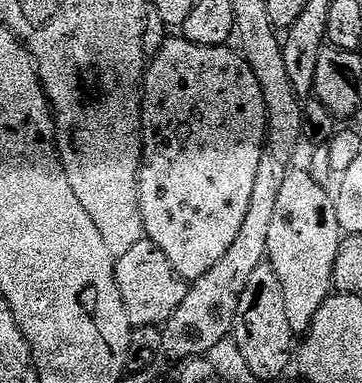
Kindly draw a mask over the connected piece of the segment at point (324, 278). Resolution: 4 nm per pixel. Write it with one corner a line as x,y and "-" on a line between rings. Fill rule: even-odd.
291,168
282,178
272,224
269,225
266,256
268,264
276,271
276,279
280,279
280,287
284,287
284,311
288,311
288,323
296,335
309,333
316,311
320,311
320,307
332,295
332,267
336,263
336,255
343,240
344,234
340,227
340,219
336,215
334,197
326,194
325,187
312,174
305,173
302,169

